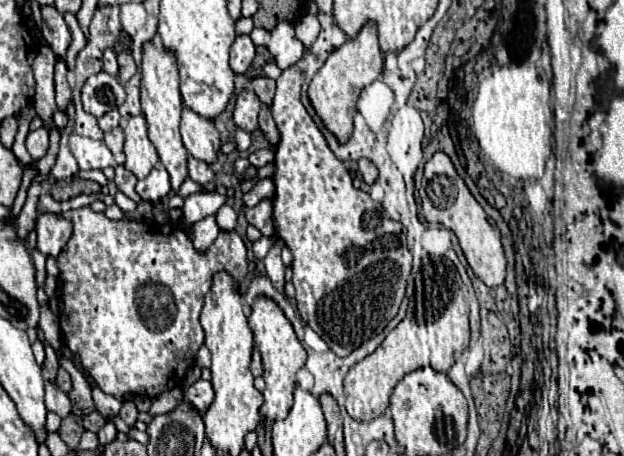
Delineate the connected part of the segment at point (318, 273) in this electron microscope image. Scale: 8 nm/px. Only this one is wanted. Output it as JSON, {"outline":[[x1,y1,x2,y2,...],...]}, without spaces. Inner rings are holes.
{"outline":[[298,65,282,71,276,81,278,93,272,103,272,113,280,131,280,141,274,157,274,227,276,235,286,243,294,257,292,283,296,287,296,305,300,317,328,343,338,357,346,357,360,347,362,341,382,333,386,323,398,313,412,269,412,255,406,247,402,223,392,221,384,213,384,207,380,207,368,193,352,185,346,165,326,145,326,137,302,105,302,83,304,73]]}

